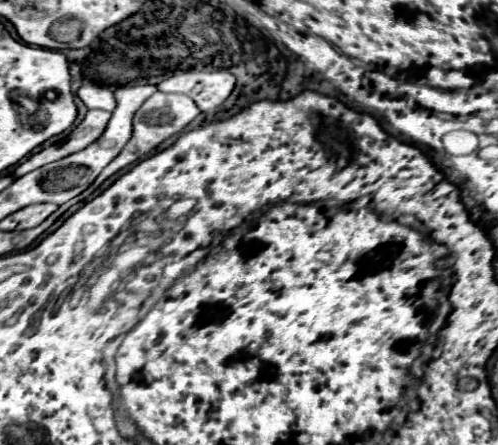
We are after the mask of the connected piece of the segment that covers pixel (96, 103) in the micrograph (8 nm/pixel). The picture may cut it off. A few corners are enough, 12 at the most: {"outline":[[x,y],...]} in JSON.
{"outline":[[85,85],[77,97],[87,109],[115,109],[113,91]]}

